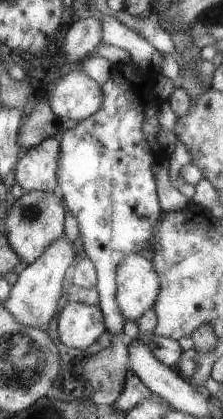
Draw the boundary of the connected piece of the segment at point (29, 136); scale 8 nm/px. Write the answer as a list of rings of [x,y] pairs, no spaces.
[[[40,101],[32,109],[24,125],[21,125],[17,141],[19,146],[30,149],[45,139],[54,137],[58,129],[59,117],[54,113],[50,104]]]

